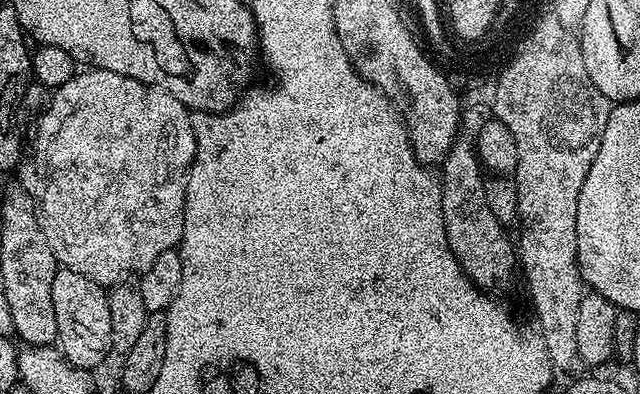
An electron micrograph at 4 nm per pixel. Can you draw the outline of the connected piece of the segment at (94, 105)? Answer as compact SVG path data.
M90 67L88 70L78 71L66 84L55 89L50 95L49 105L40 113L38 120L41 121L37 124L37 164L41 167L41 184L45 189L42 190L41 197L36 197L35 207L41 217L41 226L47 234L47 242L53 247L60 267L75 270L75 274L83 274L83 278L91 278L91 282L96 284L112 286L147 271L151 262L159 258L159 254L172 252L180 245L185 221L185 181L189 178L189 167L197 158L197 143L190 109L179 102L179 98L135 78Z

